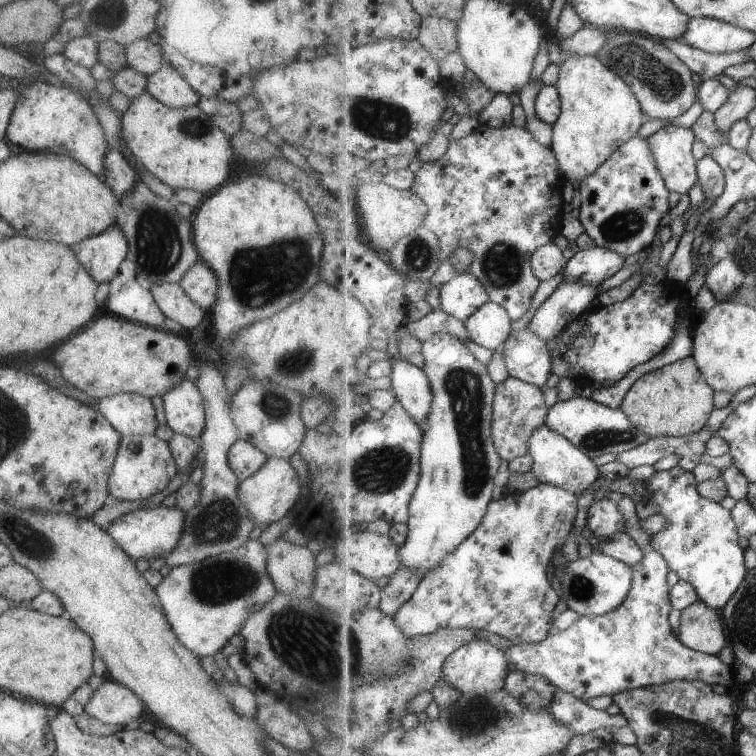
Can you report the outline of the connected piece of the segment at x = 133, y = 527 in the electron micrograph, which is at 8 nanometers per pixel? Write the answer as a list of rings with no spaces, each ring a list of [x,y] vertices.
[[[159,504],[153,509],[140,509],[124,514],[113,521],[105,531],[129,557],[134,559],[166,558],[177,546],[183,532],[184,512],[177,507],[164,507]]]

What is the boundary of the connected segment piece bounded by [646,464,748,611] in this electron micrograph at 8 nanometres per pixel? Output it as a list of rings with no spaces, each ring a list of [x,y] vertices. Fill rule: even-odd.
[[[679,464],[666,471],[655,471],[647,481],[646,487],[651,492],[651,498],[648,500],[658,504],[661,514],[669,523],[668,527],[651,536],[649,544],[661,552],[665,560],[668,560],[670,570],[697,589],[702,601],[714,609],[723,610],[748,575],[747,566],[745,566],[745,549],[739,546],[739,532],[731,516],[731,509],[723,508],[721,504],[701,496],[695,474],[687,472]]]

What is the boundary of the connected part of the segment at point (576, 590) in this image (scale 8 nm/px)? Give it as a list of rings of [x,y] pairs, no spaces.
[[[583,550],[578,559],[569,562],[559,574],[560,583],[557,585],[560,594],[566,598],[571,610],[579,615],[607,615],[615,611],[628,598],[632,590],[634,574],[632,566],[626,562],[610,557],[605,553],[590,553]]]

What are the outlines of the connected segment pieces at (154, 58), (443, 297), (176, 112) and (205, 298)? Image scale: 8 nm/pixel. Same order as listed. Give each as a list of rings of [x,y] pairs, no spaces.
[[[140,38],[124,47],[126,64],[142,75],[157,72],[165,63],[160,45],[151,43],[149,39]]]
[[[465,273],[440,286],[439,290],[439,309],[461,322],[465,322],[490,301],[482,281]]]
[[[143,92],[131,100],[120,121],[121,136],[132,155],[173,191],[191,189],[209,194],[227,182],[234,153],[229,137],[197,105],[174,109]]]
[[[199,258],[186,270],[178,282],[185,294],[203,312],[211,311],[218,291],[215,273]]]

